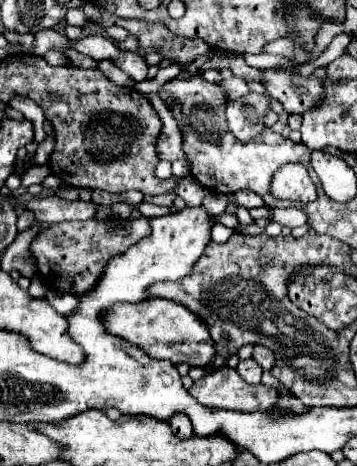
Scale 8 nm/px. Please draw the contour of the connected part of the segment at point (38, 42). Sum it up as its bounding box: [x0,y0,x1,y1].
[33,30,71,56]

